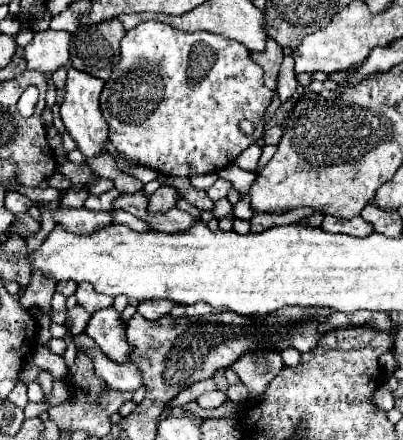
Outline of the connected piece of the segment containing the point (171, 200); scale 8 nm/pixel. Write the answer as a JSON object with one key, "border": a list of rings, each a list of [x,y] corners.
{"border":[[[162,185],[154,195],[150,195],[148,211],[150,213],[166,213],[168,209],[172,209],[176,205],[176,199],[178,199],[178,191],[174,187]]]}

